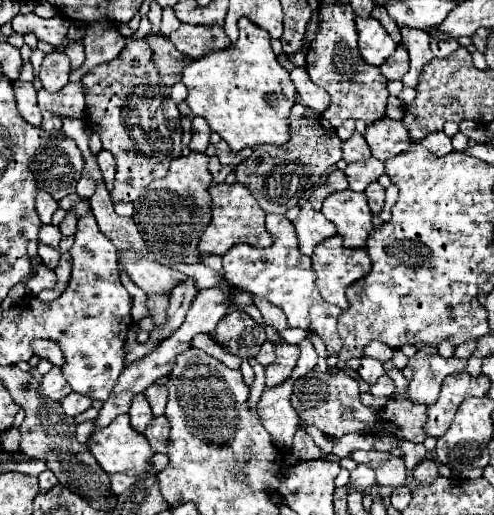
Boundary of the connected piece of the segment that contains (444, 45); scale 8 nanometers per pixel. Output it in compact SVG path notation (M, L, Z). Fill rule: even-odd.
M432 39L432 41L430 41L430 49L432 49L434 57L448 57L448 55L452 55L458 47L460 47L460 45L458 45L456 39L446 39L446 41Z

